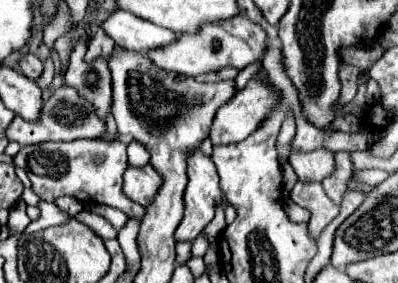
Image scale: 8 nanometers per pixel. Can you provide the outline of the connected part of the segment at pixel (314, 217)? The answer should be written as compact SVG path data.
M297 182L295 188L291 190L291 200L297 202L299 206L307 208L311 212L311 220L309 220L309 236L315 240L321 230L337 216L339 206L333 204L327 194L323 192L323 186L317 182L313 184L303 184Z

